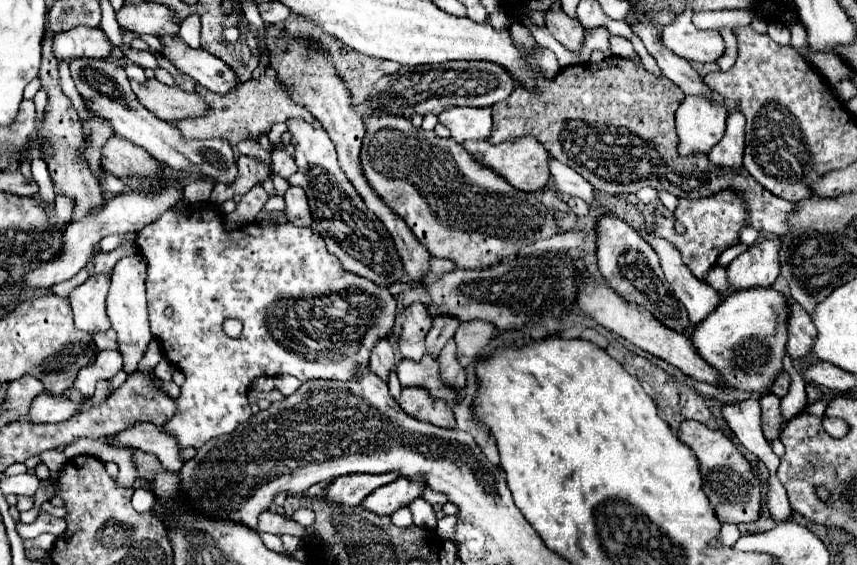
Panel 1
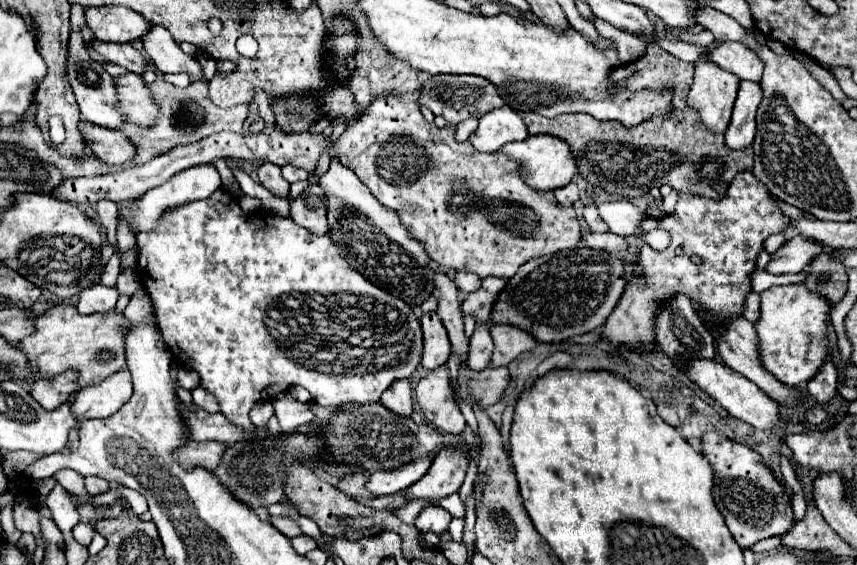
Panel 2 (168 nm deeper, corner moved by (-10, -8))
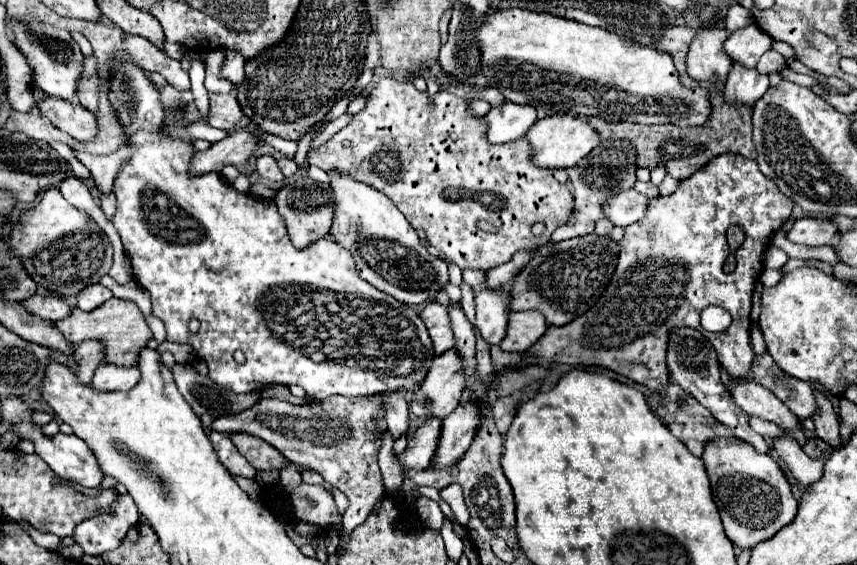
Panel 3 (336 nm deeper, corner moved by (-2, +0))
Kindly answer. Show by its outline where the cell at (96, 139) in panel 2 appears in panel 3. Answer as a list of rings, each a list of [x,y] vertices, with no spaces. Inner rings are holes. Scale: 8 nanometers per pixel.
[[[44,97],[40,105],[36,105],[40,115],[50,119],[60,131],[66,131],[78,141],[92,141],[96,137],[96,117],[70,101],[60,101],[58,97]]]

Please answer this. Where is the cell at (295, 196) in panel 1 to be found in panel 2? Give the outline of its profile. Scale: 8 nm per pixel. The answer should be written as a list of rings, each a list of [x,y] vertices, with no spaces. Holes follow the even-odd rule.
[[[320,185],[306,187],[292,203],[290,203],[290,217],[304,229],[316,235],[328,233],[326,223],[326,199]]]

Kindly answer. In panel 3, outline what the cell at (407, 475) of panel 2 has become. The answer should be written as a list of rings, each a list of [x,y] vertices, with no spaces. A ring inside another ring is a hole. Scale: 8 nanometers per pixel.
[[[428,417],[418,427],[406,451],[398,455],[398,461],[404,465],[404,469],[426,469],[434,461],[440,431],[442,431],[442,419],[438,417]]]

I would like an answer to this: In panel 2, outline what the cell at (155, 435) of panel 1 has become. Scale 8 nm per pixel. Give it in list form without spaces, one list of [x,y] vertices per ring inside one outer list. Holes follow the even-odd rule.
[[[188,441],[186,445],[182,445],[182,449],[176,449],[174,457],[182,465],[182,469],[202,467],[202,469],[212,471],[220,463],[224,449],[226,449],[226,445],[216,443],[216,441],[204,441],[204,443]]]

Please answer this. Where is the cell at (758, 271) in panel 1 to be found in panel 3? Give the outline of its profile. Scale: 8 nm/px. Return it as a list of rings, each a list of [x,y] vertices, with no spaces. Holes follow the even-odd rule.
[[[802,217],[792,227],[792,241],[802,245],[830,245],[834,241],[834,235],[838,233],[836,225],[826,219],[816,217]]]

